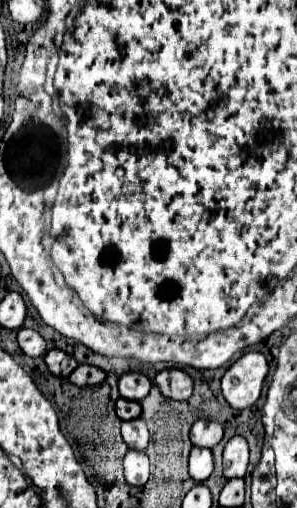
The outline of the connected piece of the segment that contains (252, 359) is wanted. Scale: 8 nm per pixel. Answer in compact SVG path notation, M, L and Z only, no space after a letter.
M259 351L243 353L223 375L221 391L233 409L255 405L261 395L265 375L269 371L267 359Z

